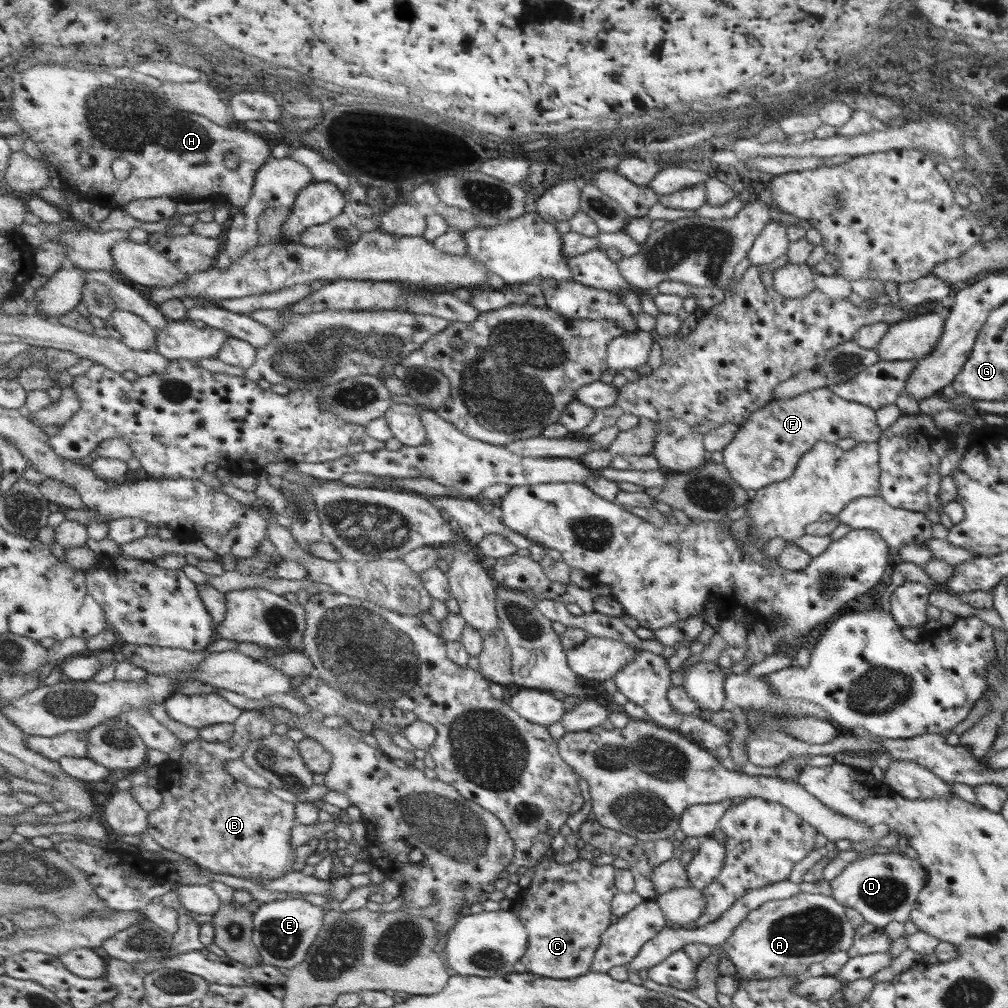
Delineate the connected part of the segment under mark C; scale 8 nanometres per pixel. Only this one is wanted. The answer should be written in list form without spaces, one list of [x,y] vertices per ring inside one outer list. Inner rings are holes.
[[[554,858],[538,864],[531,884],[522,889],[520,894],[522,905],[510,909],[520,916],[520,920],[523,920],[530,932],[530,950],[521,960],[528,971],[557,979],[575,979],[588,974],[602,945],[604,933],[612,926],[614,899],[620,891],[617,884],[617,868],[612,864],[596,866],[582,859],[571,864],[558,864]]]

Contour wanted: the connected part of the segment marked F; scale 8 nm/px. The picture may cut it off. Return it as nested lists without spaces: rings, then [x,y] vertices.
[[[824,386],[787,399],[772,399],[754,411],[721,450],[723,465],[740,487],[757,491],[792,476],[797,462],[818,441],[836,443],[840,438],[854,438],[859,443],[878,442],[882,431],[873,408],[840,398]]]

